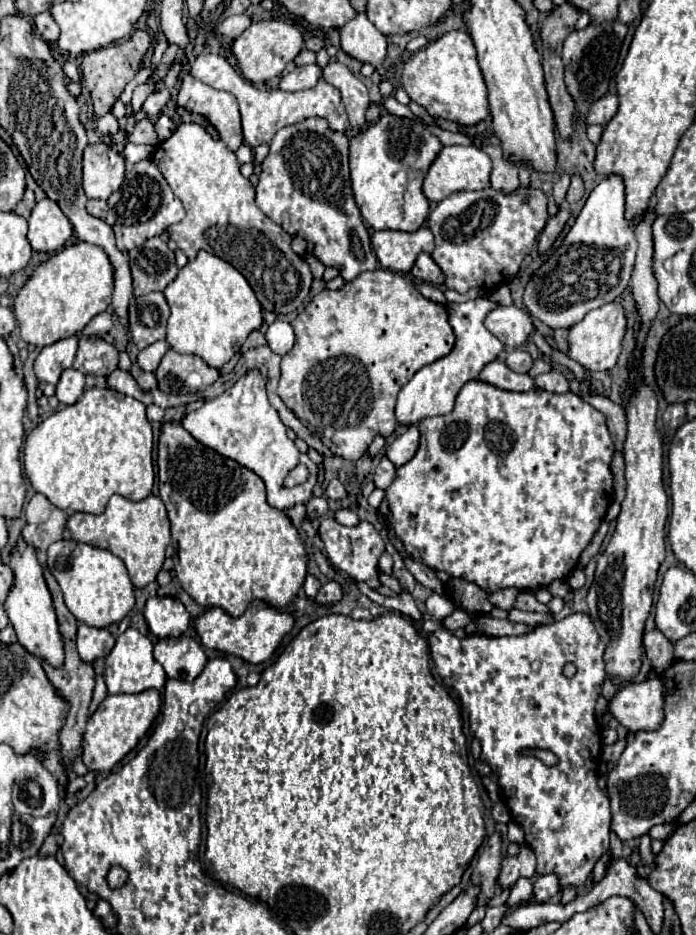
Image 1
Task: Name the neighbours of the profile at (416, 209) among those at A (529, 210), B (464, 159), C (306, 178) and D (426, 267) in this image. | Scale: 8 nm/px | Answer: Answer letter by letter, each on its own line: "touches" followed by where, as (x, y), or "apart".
A: touches (428, 215)
B: touches (424, 178)
C: touches (351, 187)
D: apart

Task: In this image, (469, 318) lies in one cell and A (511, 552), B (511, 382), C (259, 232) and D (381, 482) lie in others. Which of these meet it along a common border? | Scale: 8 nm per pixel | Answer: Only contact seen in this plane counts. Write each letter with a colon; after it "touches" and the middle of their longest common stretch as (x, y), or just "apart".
A: touches (453, 405)
B: touches (486, 364)
C: apart
D: apart

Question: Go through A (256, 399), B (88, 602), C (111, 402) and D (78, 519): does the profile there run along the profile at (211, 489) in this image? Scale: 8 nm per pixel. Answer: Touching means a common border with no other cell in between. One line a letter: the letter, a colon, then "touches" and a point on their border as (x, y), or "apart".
A: touches (234, 461)
B: apart
C: touches (154, 456)
D: touches (168, 518)

